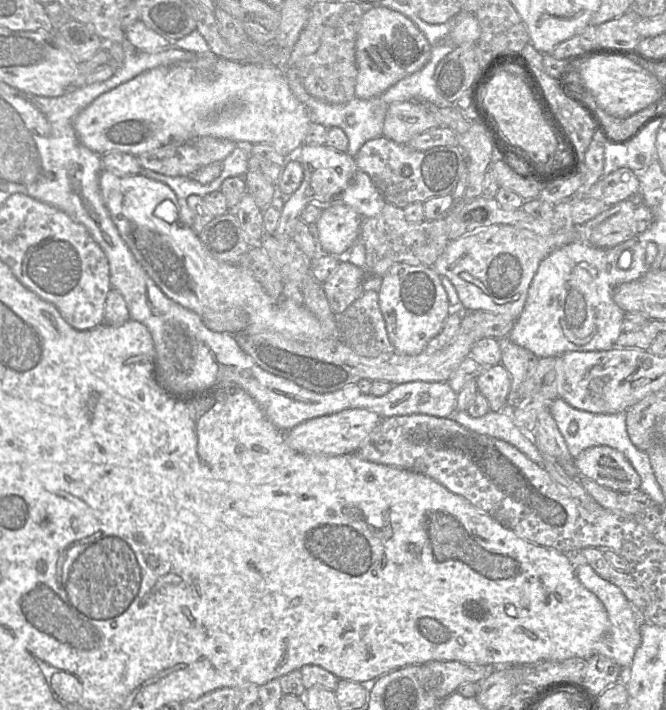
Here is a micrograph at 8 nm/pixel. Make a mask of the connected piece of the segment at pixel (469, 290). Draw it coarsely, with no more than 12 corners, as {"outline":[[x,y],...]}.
{"outline":[[629,210],[538,235],[494,224],[449,241],[433,269],[466,312],[516,321],[541,261],[634,236]]}

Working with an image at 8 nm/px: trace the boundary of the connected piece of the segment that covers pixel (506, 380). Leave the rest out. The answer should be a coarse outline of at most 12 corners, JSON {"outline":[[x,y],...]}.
{"outline":[[497,364],[476,378],[478,393],[498,412],[507,406],[511,380]]}

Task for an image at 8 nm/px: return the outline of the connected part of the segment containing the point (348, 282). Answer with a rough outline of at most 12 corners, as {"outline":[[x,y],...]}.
{"outline":[[338,263],[322,284],[334,315],[364,292],[367,272]]}

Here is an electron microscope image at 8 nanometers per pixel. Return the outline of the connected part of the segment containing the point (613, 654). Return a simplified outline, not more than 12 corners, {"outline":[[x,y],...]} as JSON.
{"outline":[[590,565],[581,584],[602,602],[609,628],[594,645],[629,669],[641,643],[642,610]]}

